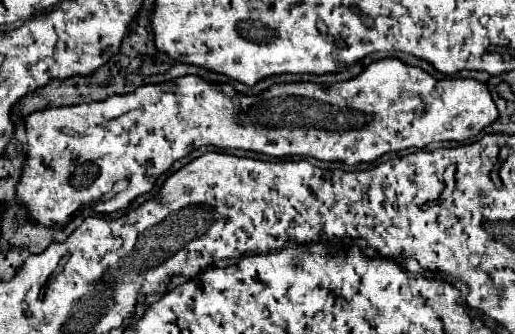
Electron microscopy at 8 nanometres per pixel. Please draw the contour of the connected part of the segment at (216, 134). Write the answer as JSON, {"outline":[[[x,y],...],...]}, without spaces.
{"outline":[[[384,58],[384,60],[376,60],[372,62],[362,74],[358,74],[352,80],[346,82],[336,82],[336,84],[316,84],[316,82],[282,82],[282,84],[272,84],[270,88],[266,88],[264,92],[256,94],[256,96],[246,96],[240,94],[238,90],[234,90],[232,84],[218,84],[218,82],[204,82],[200,76],[188,74],[188,76],[180,76],[176,80],[164,82],[164,84],[146,84],[136,88],[130,94],[122,94],[122,96],[110,96],[102,102],[90,102],[90,104],[76,104],[76,106],[62,106],[62,108],[46,108],[40,112],[32,112],[30,116],[26,116],[26,132],[28,132],[28,160],[20,178],[20,184],[16,186],[16,198],[22,200],[30,212],[30,216],[34,220],[38,220],[44,226],[52,226],[52,224],[60,224],[66,226],[68,220],[80,212],[82,208],[92,208],[98,214],[112,214],[116,210],[124,210],[128,208],[128,204],[144,194],[150,192],[154,186],[154,180],[164,174],[176,160],[188,156],[190,152],[194,152],[200,146],[216,146],[222,150],[252,150],[252,152],[260,152],[260,154],[268,154],[268,156],[312,156],[318,160],[342,160],[346,164],[358,164],[358,162],[372,162],[388,152],[400,152],[406,148],[424,148],[428,144],[434,142],[444,142],[444,140],[454,140],[454,142],[462,142],[468,140],[472,136],[476,136],[480,130],[484,130],[486,126],[490,126],[494,120],[498,118],[498,110],[494,100],[490,98],[490,92],[486,90],[484,84],[470,80],[470,78],[444,78],[444,80],[436,80],[432,78],[428,72],[424,72],[422,68],[416,66],[408,66],[398,58]]]}

